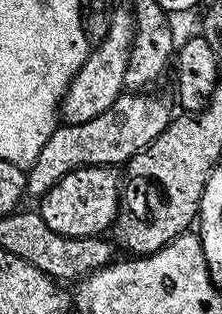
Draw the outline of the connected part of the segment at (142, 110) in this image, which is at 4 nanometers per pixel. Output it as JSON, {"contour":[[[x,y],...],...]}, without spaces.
{"contour":[[[124,92],[101,116],[85,120],[85,124],[56,125],[45,148],[41,148],[37,160],[27,170],[27,194],[35,200],[42,198],[61,176],[82,166],[122,167],[134,154],[155,142],[171,123],[173,110],[161,99],[151,96],[147,92]]]}

